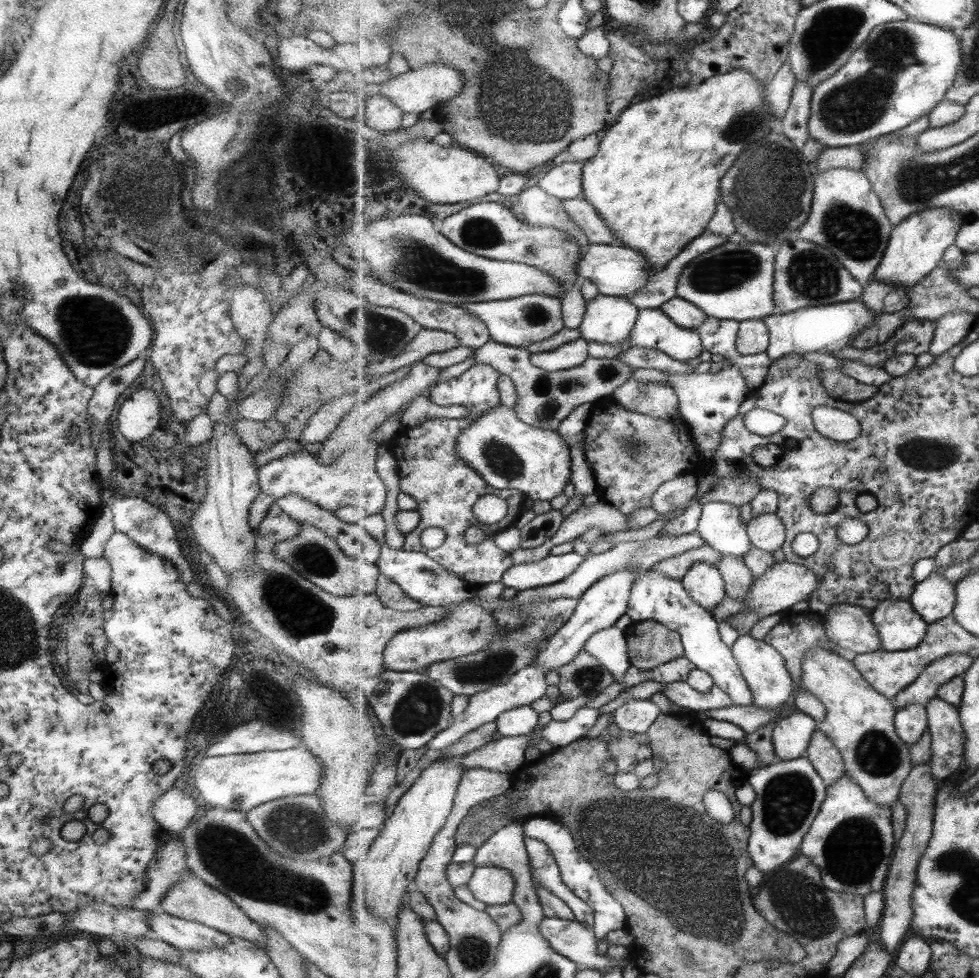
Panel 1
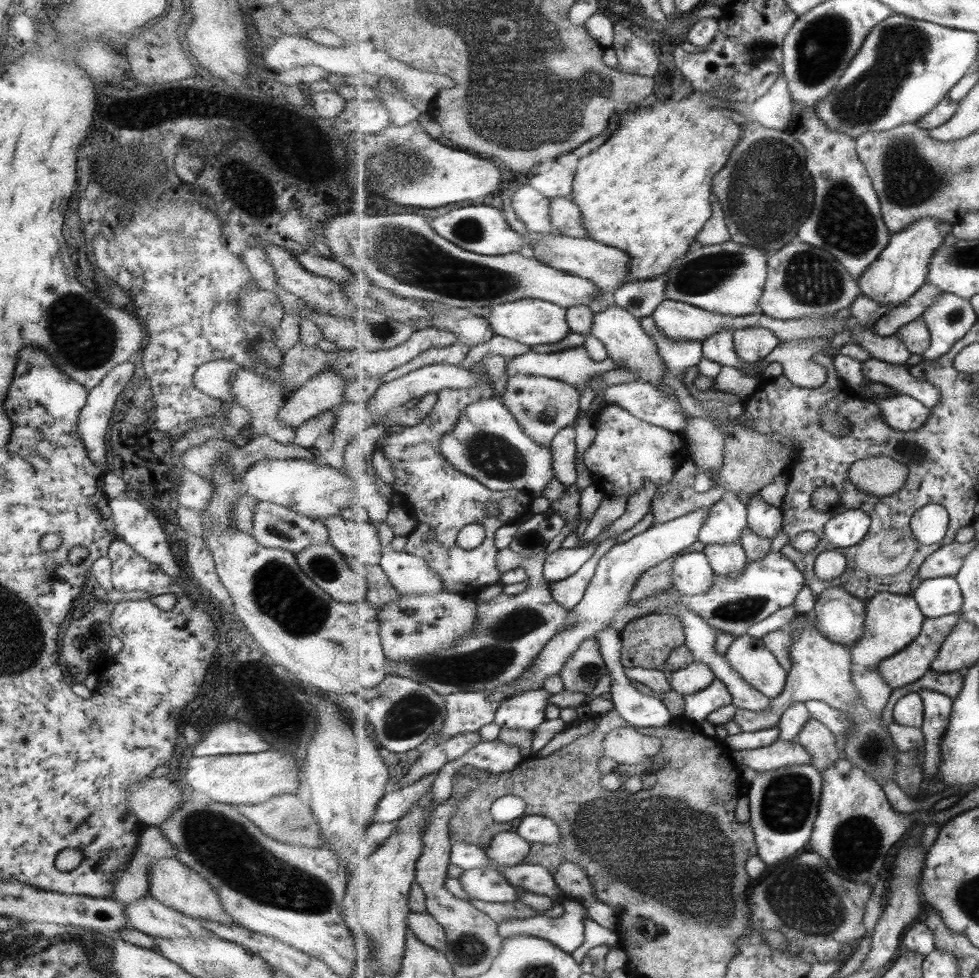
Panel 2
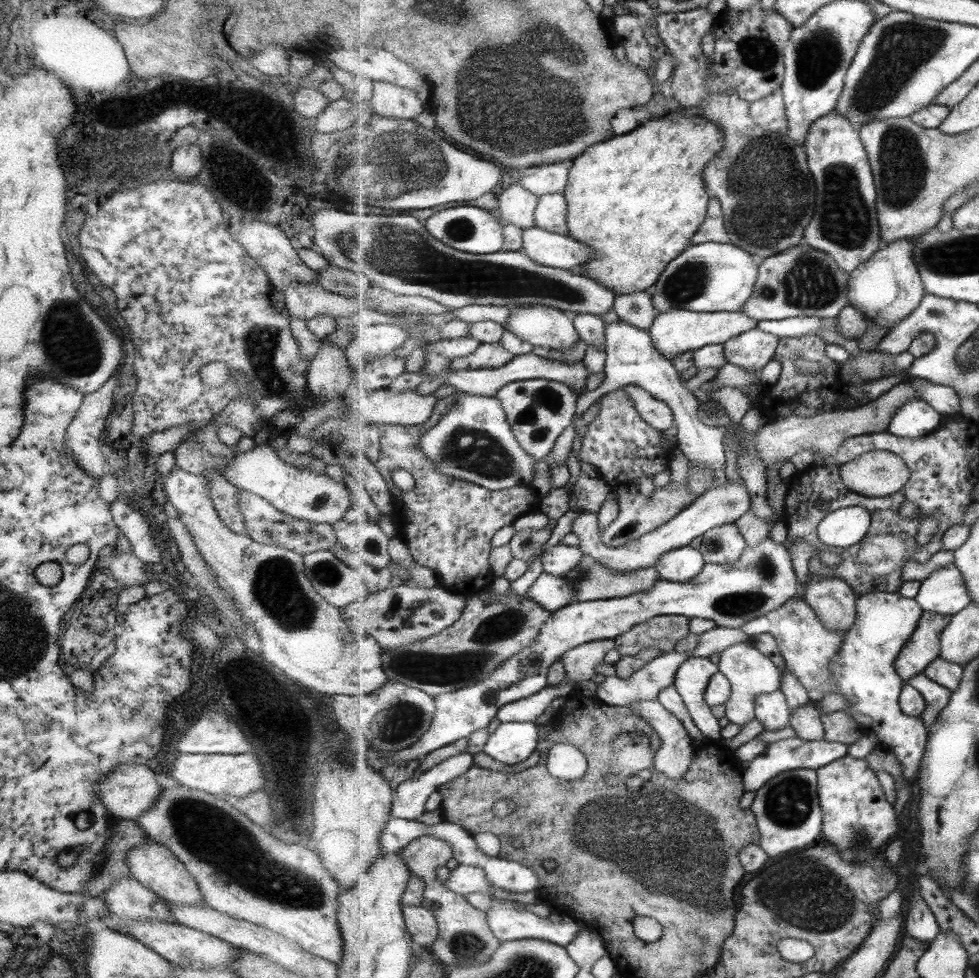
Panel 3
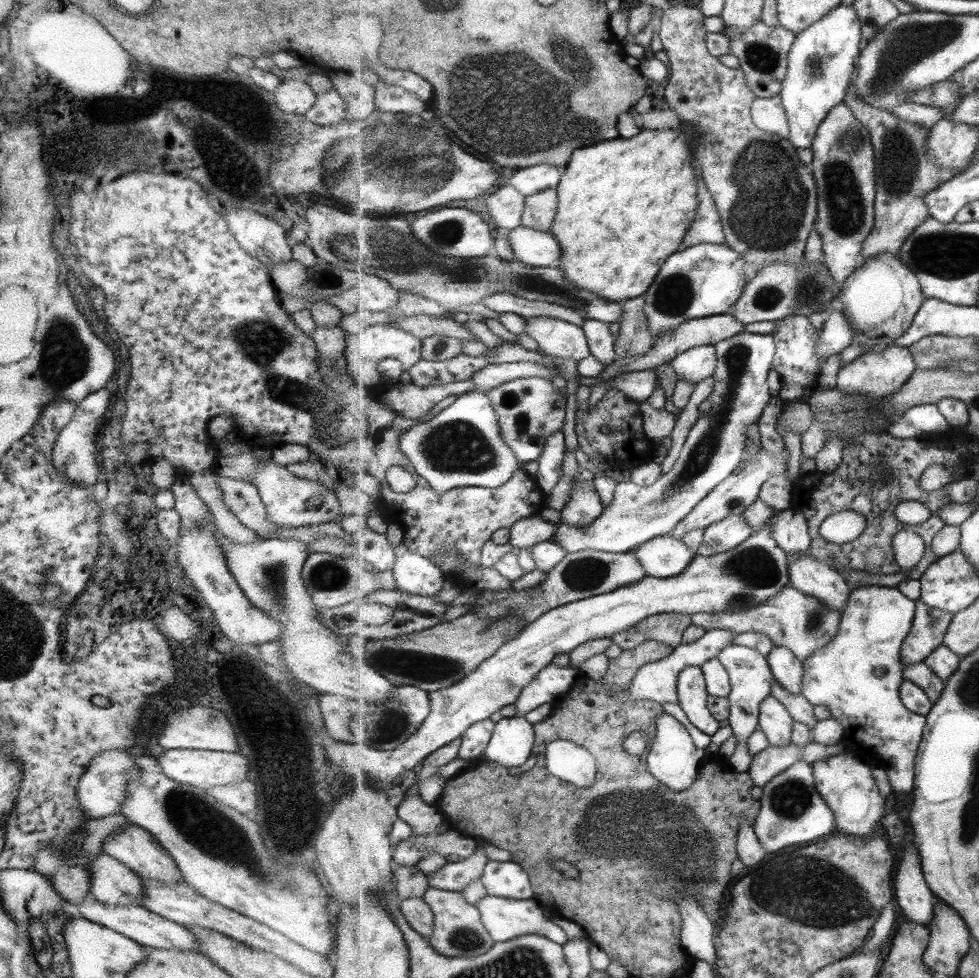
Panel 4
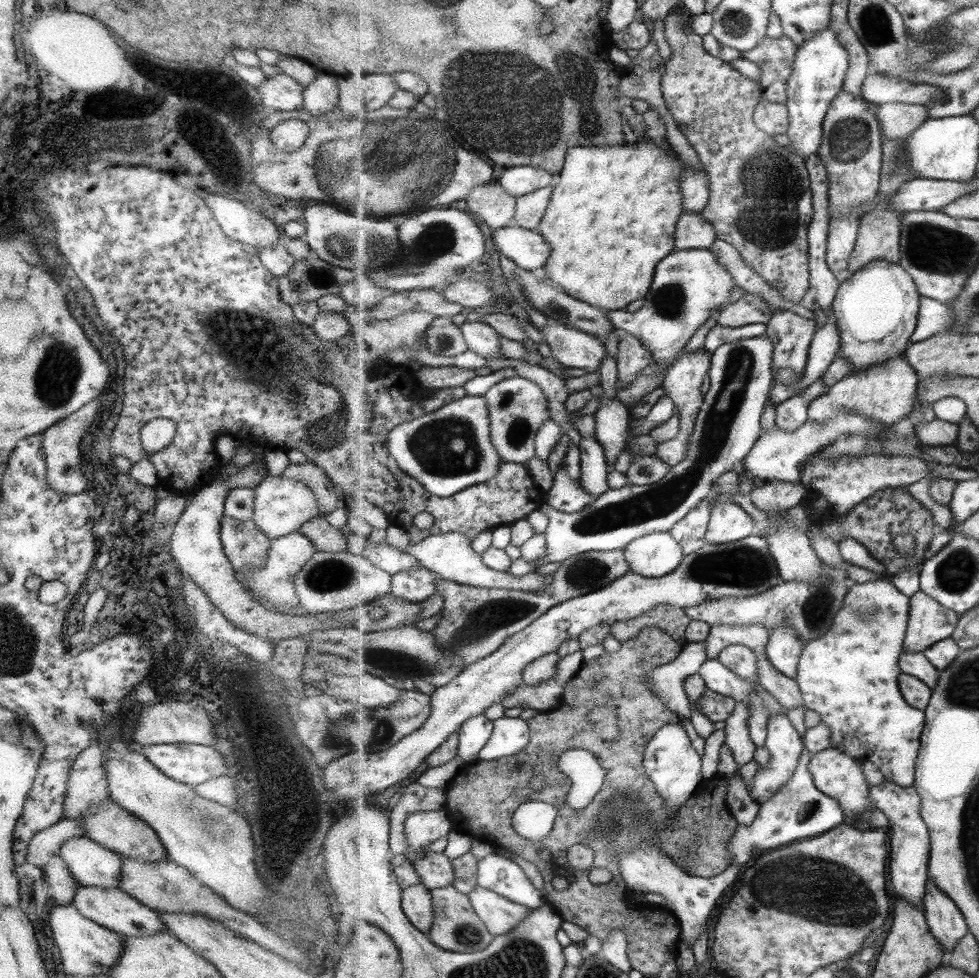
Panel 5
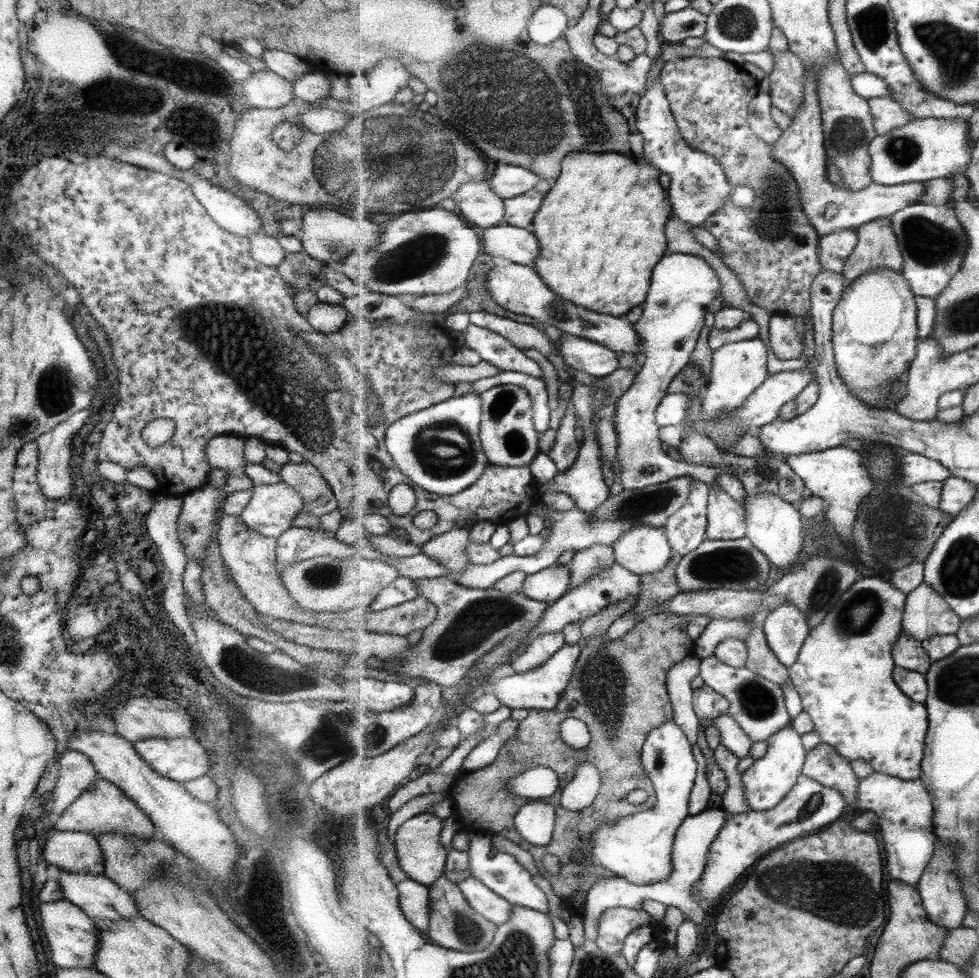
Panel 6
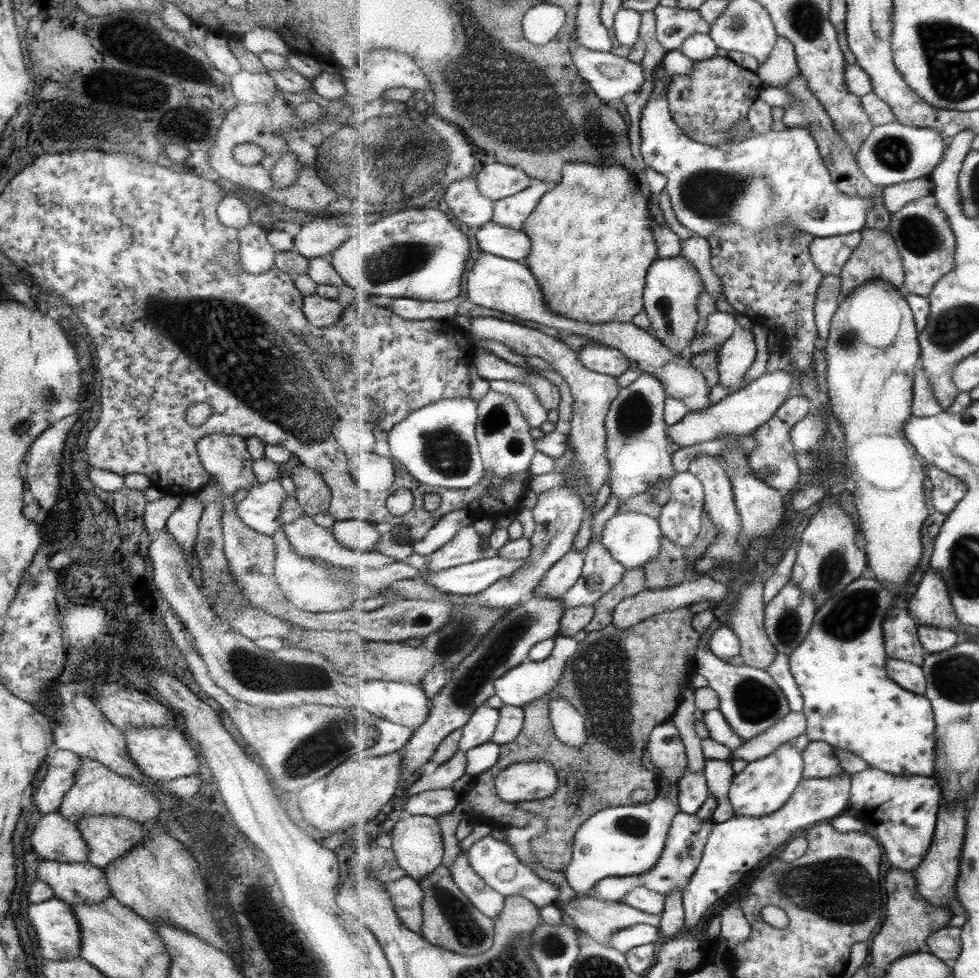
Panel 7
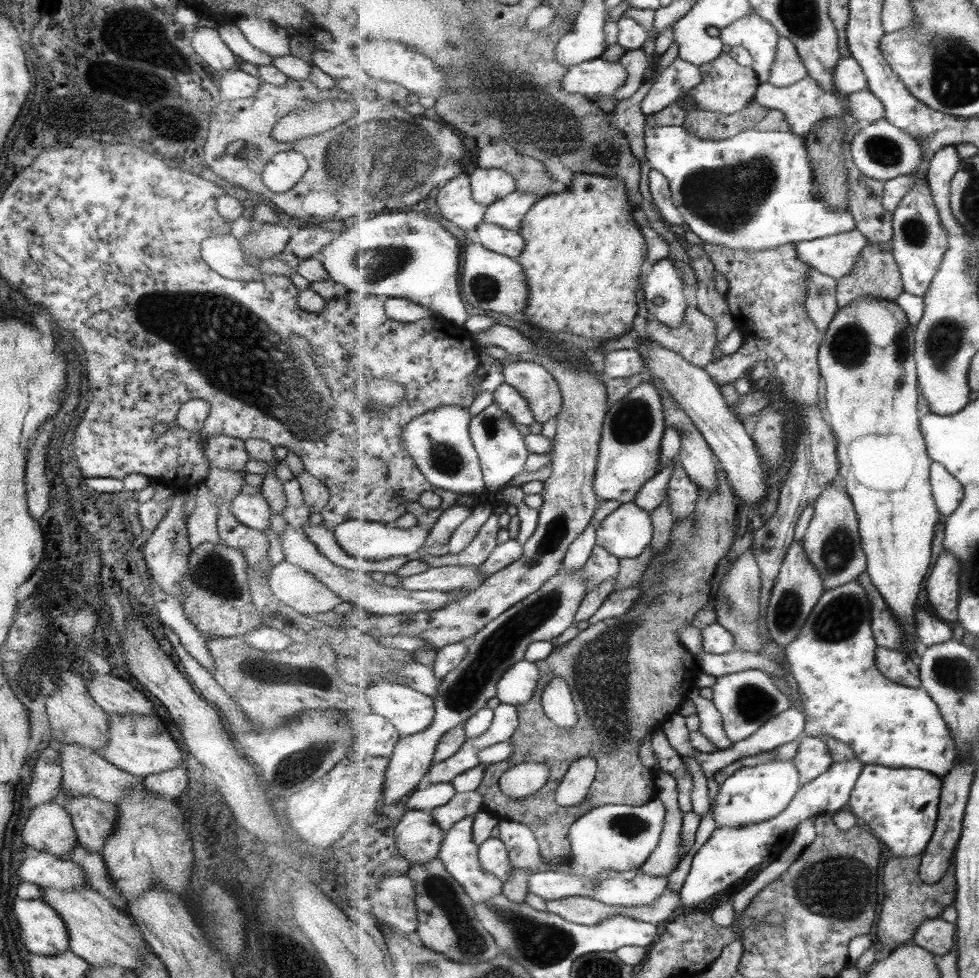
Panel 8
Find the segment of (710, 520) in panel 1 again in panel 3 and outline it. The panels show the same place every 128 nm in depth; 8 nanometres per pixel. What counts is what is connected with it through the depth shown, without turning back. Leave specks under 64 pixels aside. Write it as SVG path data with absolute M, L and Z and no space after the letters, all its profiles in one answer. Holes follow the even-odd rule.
M615 322L615 324L607 324L607 332L605 334L605 343L607 343L607 361L604 373L606 378L598 389L585 393L581 397L577 397L577 415L581 418L593 404L598 404L599 400L605 395L615 390L624 389L625 386L631 384L639 386L647 390L655 400L665 402L674 413L677 428L677 446L684 454L684 459L691 460L691 463L699 469L709 467L713 471L715 483L711 488L721 488L729 483L727 480L727 454L725 454L726 427L707 426L701 418L699 418L699 408L702 401L699 401L693 392L689 392L683 384L683 380L679 378L679 372L675 369L672 360L667 360L661 352L657 352L653 346L653 338L647 330L637 329L629 322Z

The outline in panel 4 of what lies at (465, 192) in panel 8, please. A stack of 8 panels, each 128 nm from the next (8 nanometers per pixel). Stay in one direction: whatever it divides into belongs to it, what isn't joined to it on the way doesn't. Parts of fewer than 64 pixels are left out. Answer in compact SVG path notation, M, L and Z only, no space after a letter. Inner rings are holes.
M506 184L495 193L486 195L482 202L489 204L489 214L497 227L512 231L522 225L527 197L518 188Z

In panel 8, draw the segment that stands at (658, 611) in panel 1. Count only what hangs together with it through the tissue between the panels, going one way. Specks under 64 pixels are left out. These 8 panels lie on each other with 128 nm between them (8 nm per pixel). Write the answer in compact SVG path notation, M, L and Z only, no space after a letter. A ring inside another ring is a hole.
M794 759L741 767L720 785L711 804L711 815L716 829L743 828L747 824L759 824L779 817L795 799L801 786L800 772Z

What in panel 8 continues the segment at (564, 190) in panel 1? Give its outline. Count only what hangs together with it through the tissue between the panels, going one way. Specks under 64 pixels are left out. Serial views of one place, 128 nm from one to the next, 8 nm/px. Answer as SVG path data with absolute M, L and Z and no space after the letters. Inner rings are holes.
M477 167L470 177L475 200L487 206L509 196L517 188L517 179L503 169Z

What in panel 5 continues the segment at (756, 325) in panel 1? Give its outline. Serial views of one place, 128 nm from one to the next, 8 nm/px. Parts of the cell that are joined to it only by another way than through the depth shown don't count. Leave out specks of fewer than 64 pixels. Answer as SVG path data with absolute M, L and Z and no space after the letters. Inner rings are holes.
M766 337L735 340L712 353L710 390L688 444L685 460L660 482L609 489L583 512L570 514L542 508L550 518L546 530L548 554L531 562L536 569L547 562L565 562L584 552L626 550L634 540L653 532L667 532L691 510L715 493L719 477L742 464L762 435L762 416L774 388L774 342Z

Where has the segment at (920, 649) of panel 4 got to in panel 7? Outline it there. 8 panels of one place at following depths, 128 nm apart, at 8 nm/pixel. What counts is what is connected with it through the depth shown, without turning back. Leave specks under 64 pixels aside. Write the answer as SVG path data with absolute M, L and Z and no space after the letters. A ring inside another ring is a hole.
M932 567L922 575L922 580L908 604L908 610L911 614L915 614L918 626L924 624L933 628L955 630L961 622L958 613L955 611L954 602L951 601L950 589L947 588L946 581L942 579L938 572L934 572Z

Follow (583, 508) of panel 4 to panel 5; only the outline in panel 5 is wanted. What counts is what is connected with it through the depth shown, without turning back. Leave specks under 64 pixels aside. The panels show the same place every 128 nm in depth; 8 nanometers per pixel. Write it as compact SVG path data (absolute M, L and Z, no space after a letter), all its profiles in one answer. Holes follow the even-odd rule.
M571 443L567 456L561 461L553 488L545 492L547 507L575 514L583 512L598 499L581 483L581 457L580 447Z

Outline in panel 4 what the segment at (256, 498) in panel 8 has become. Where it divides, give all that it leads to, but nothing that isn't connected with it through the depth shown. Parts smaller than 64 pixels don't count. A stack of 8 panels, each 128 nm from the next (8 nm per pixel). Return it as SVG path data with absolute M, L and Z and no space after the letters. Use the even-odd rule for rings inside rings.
M242 449L237 455L217 456L213 472L224 478L247 481L256 486L268 519L276 526L298 527L331 522L340 515L340 504L334 491L317 481L293 476L285 467L274 464L271 459L261 462L261 459L248 449Z

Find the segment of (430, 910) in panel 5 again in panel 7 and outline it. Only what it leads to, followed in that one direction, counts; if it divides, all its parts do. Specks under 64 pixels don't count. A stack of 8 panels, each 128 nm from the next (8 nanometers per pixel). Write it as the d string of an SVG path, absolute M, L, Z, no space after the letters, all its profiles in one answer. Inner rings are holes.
M409 876L387 884L399 918L413 932L422 934L425 893L420 882Z

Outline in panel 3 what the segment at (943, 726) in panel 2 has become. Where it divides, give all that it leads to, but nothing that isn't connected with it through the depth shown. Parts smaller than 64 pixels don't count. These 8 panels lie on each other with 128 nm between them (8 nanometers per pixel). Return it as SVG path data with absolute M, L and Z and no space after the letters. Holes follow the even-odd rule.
M924 672L909 680L908 683L917 688L927 701L927 708L921 717L925 721L926 727L930 729L936 720L939 720L942 710L947 708L953 692L931 680Z

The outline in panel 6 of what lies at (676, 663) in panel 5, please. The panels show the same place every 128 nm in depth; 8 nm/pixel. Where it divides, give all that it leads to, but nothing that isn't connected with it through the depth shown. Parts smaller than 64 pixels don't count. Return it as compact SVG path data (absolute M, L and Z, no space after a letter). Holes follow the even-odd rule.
M695 654L678 662L670 668L667 675L667 690L670 692L674 708L674 721L689 737L693 746L703 738L699 717L694 709L694 692L692 680L700 676L702 659Z

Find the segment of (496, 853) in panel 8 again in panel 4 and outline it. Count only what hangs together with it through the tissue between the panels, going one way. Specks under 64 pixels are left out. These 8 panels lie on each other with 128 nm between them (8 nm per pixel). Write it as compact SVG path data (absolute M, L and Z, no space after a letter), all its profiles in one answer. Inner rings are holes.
M512 860L489 861L481 880L489 895L515 900L534 898L530 875Z

